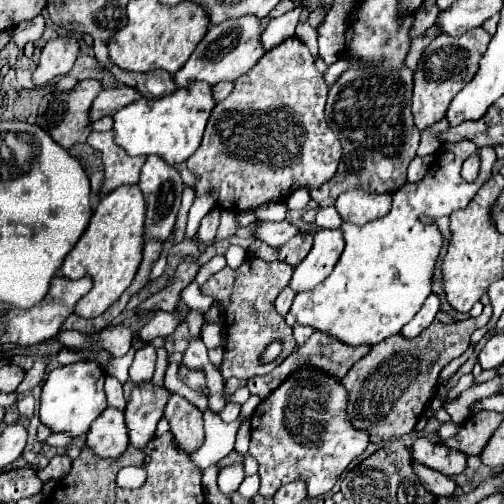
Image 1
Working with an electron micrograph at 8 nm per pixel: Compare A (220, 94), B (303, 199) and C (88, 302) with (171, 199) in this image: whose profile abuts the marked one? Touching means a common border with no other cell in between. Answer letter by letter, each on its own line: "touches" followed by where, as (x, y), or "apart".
A: apart
B: apart
C: touches (145, 212)

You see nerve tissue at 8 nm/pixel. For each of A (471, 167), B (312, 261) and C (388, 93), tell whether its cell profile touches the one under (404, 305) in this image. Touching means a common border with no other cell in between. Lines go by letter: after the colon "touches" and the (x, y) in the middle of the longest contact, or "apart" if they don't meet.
A: touches (478, 170)
B: touches (334, 266)
C: touches (399, 187)

